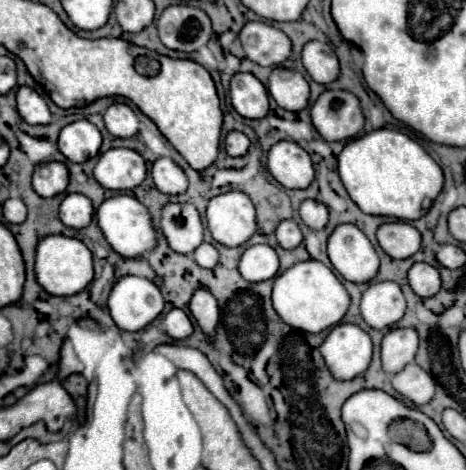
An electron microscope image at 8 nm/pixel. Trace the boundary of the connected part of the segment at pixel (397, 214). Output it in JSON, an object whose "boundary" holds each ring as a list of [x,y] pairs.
{"boundary":[[[388,128],[350,140],[338,156],[338,172],[362,212],[398,220],[418,220],[424,214],[422,200],[434,200],[444,186],[444,172],[434,158],[406,134]]]}

